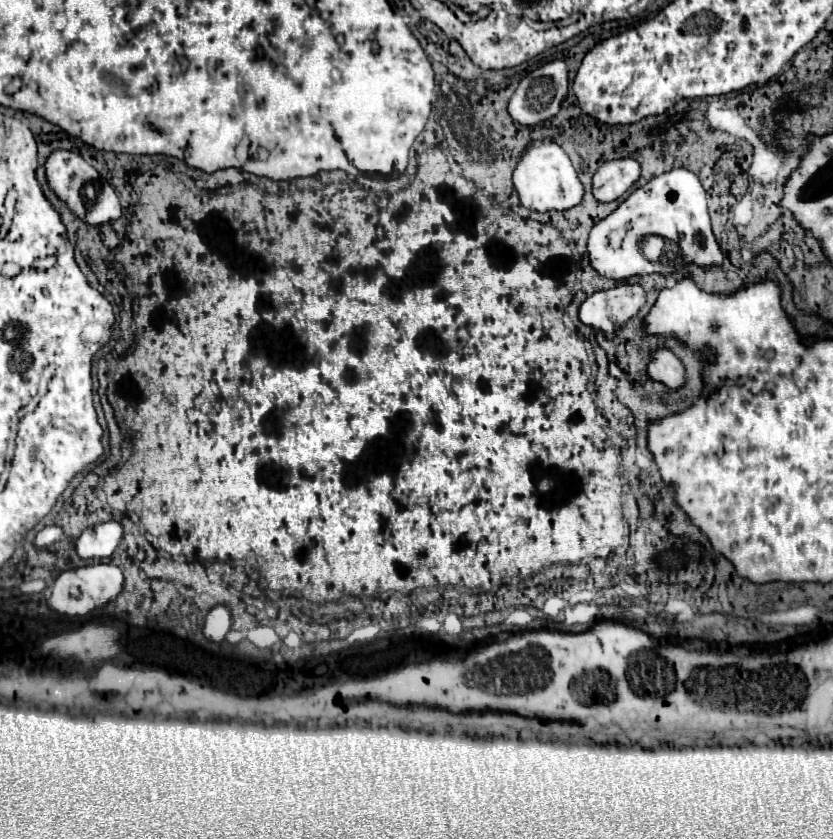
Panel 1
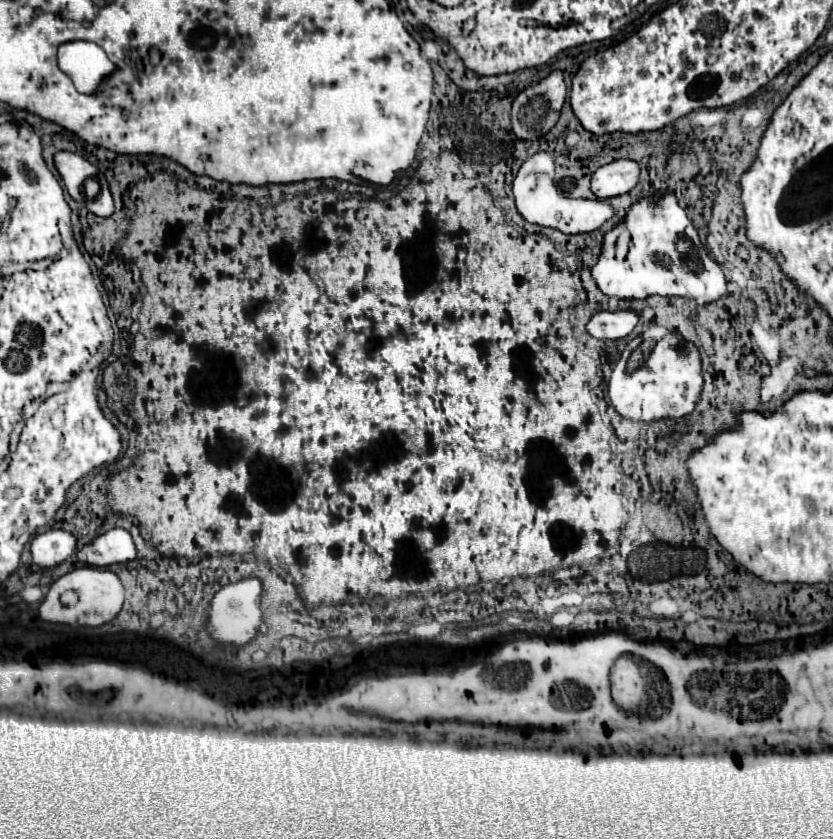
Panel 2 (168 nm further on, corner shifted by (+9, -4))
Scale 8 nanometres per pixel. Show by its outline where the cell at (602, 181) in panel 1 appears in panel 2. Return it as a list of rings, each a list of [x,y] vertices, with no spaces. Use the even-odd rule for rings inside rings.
[[[615,160],[601,166],[591,176],[591,190],[599,200],[627,194],[639,178],[639,164],[633,160]]]

